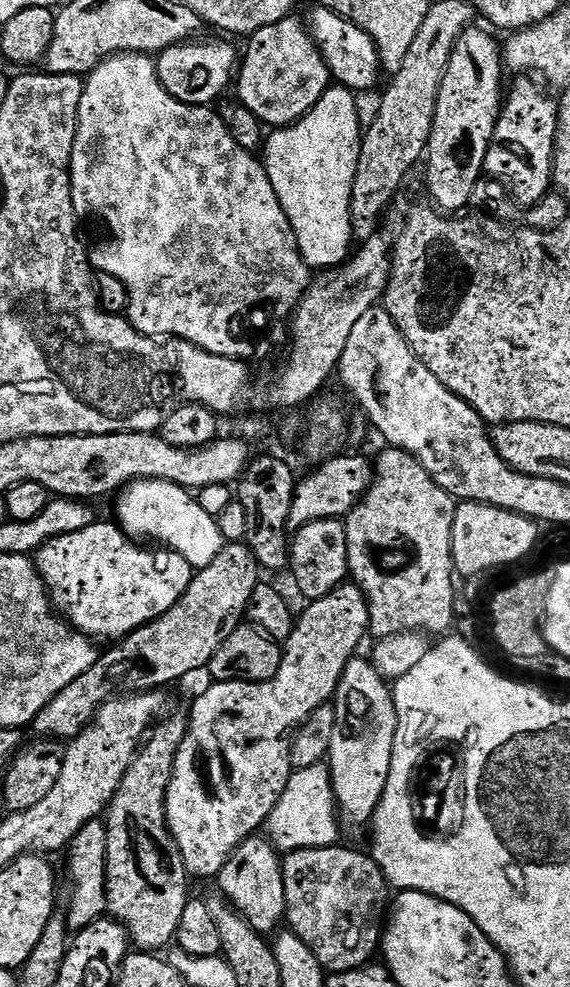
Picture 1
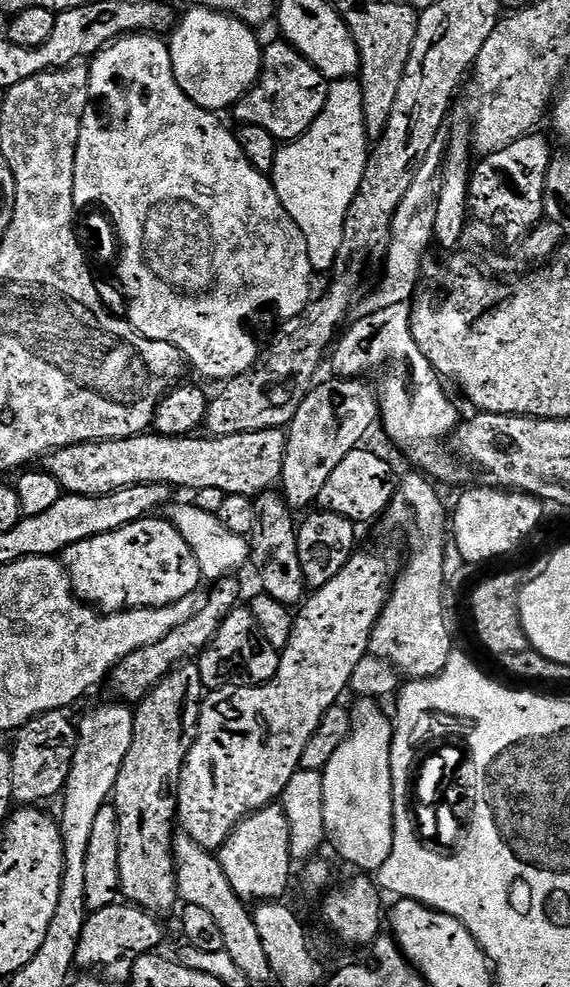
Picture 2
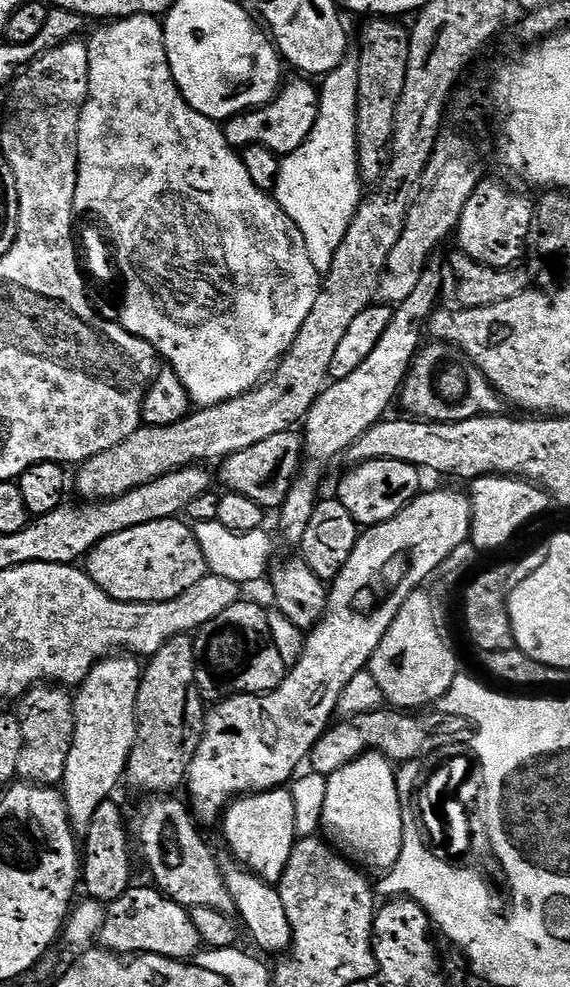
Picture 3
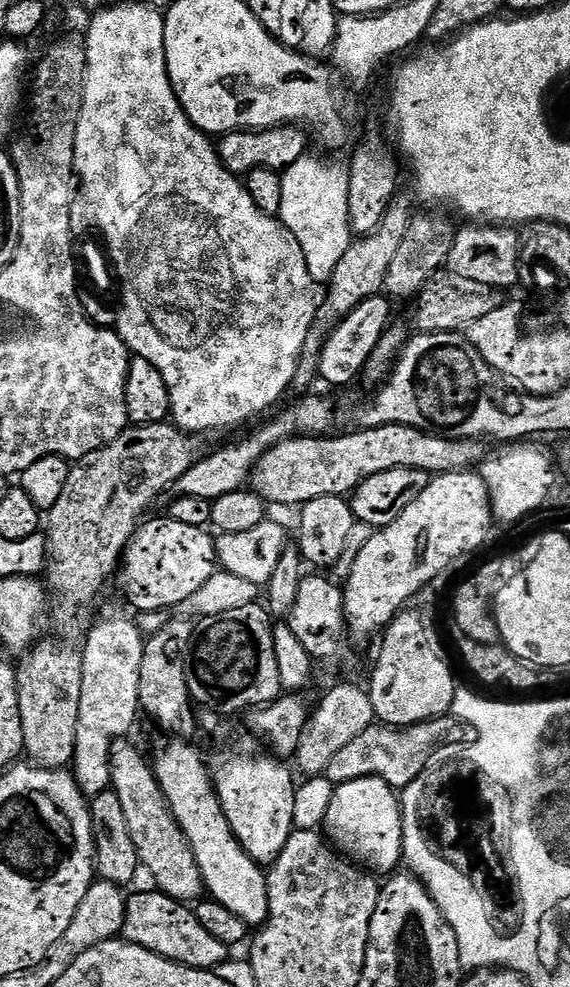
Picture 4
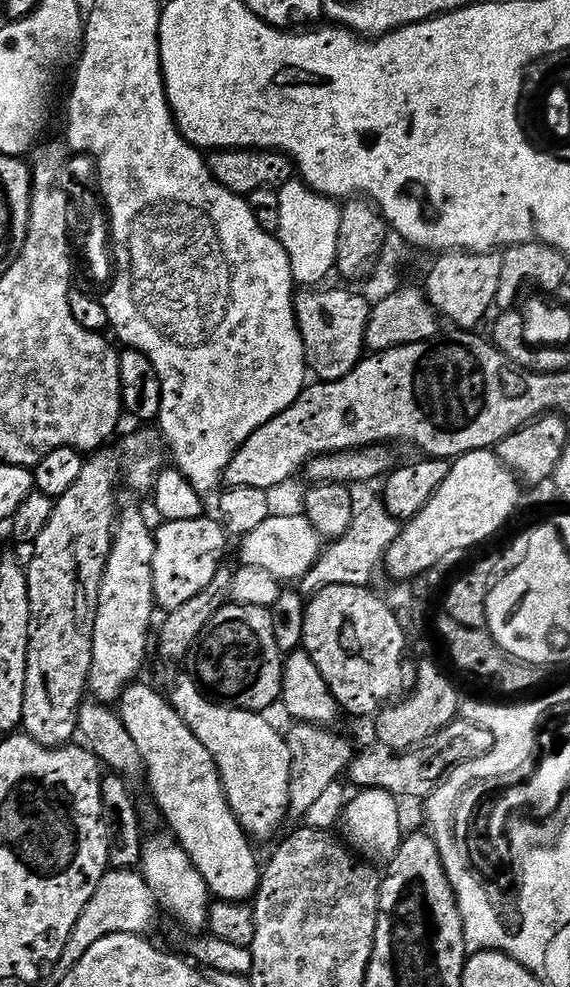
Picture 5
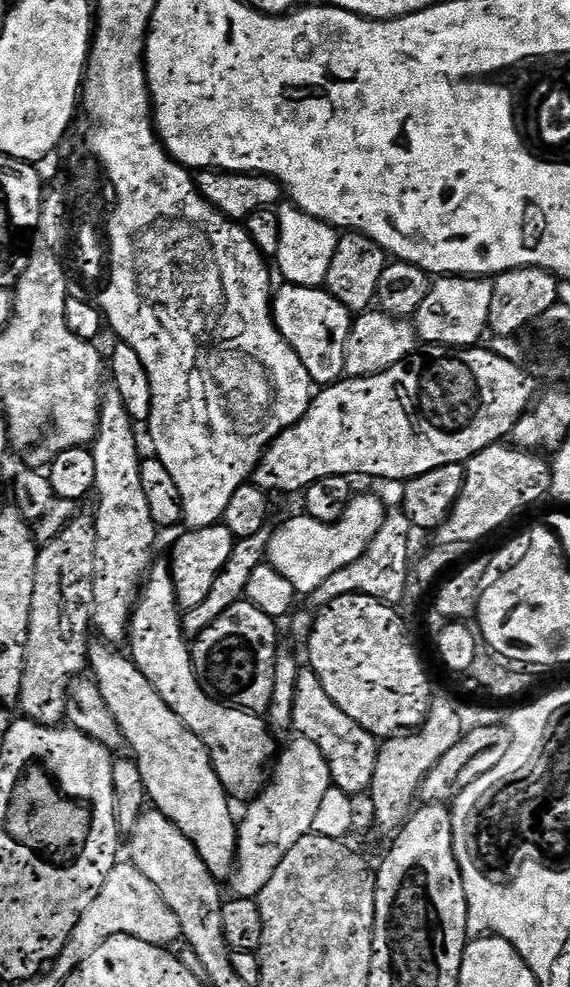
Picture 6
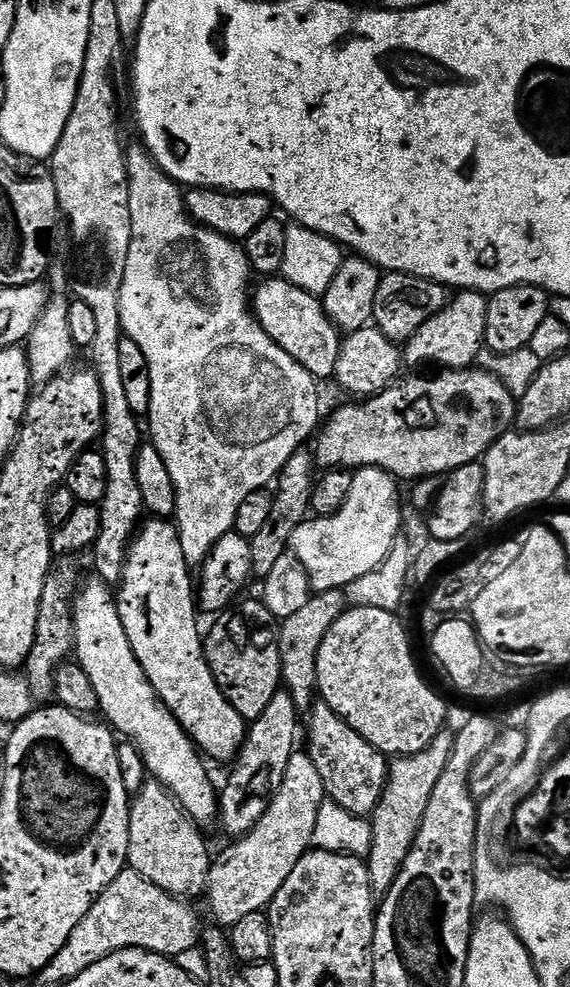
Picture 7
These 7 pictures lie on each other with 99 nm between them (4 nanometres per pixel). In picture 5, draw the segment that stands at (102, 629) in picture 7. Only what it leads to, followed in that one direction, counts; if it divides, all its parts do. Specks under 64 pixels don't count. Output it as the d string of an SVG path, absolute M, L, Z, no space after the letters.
M140 683L125 690L118 701L118 711L138 746L138 754L142 754L148 788L156 799L159 815L172 827L171 835L191 858L216 900L251 901L260 889L262 866L256 862L253 841L230 810L216 760L194 738L171 703L150 685Z

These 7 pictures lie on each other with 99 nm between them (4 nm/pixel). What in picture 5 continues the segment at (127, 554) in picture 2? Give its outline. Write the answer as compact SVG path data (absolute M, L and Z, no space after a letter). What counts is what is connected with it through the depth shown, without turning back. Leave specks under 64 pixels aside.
M201 518L190 522L164 522L155 529L156 545L154 546L154 562L152 563L152 581L157 605L165 613L178 610L194 594L202 594L210 582L214 582L214 574L225 563L224 551L228 548L230 537L224 531L219 519Z

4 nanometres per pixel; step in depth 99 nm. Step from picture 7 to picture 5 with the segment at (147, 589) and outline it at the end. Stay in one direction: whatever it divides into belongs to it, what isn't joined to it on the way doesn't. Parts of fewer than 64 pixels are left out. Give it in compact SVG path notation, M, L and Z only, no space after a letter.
M188 674L177 678L170 703L194 738L198 738L216 760L228 805L242 830L256 842L270 839L290 816L292 759L285 733L264 720L268 718L261 713L239 712L209 698Z

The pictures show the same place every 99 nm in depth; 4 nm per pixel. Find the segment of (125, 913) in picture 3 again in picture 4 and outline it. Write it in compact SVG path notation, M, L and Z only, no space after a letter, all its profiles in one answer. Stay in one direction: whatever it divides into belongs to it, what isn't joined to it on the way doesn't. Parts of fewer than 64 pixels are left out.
M159 890L152 892L136 892L127 897L125 921L130 922L130 926L125 927L122 936L130 944L137 944L162 958L172 960L175 964L185 964L188 968L202 968L205 970L215 970L220 964L224 964L230 959L229 945L218 942L204 929L202 922L198 922L195 911L187 903L175 900Z

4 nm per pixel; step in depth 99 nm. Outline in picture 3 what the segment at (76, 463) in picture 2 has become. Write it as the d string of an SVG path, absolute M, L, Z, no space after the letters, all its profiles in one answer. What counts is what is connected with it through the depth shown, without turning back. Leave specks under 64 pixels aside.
M295 431L274 434L274 438L266 438L266 442L254 442L254 446L246 446L246 450L238 450L233 456L224 457L219 465L218 480L225 484L223 487L227 491L246 494L246 498L254 498L258 506L276 510L286 502L286 494L290 494L290 486L302 468L300 460L301 437Z

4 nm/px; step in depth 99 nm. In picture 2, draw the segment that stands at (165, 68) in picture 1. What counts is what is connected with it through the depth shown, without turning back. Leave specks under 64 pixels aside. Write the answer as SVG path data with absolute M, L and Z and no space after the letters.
M195 6L189 8L171 29L172 40L167 41L174 78L195 104L220 114L223 108L231 109L260 79L262 44L256 41L252 33L255 31L249 25L226 12Z

